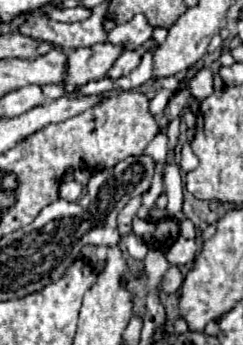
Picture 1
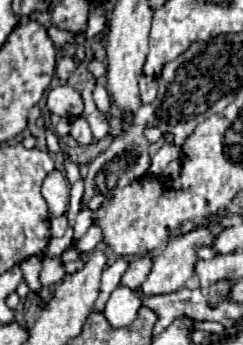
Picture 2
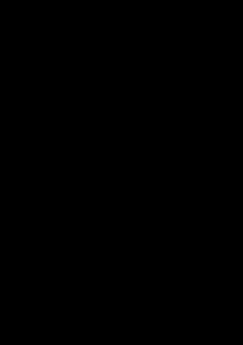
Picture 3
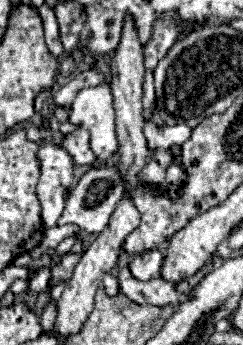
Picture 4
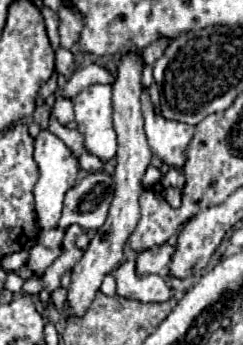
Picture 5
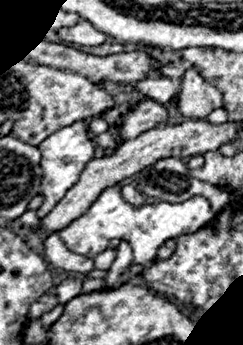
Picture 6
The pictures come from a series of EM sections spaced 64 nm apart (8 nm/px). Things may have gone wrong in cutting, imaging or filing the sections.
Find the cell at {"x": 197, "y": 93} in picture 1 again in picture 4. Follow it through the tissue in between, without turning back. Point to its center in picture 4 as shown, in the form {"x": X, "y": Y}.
{"x": 42, "y": 281}

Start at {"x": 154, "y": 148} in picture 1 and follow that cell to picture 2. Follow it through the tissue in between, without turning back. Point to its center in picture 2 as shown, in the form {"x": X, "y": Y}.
{"x": 84, "y": 221}

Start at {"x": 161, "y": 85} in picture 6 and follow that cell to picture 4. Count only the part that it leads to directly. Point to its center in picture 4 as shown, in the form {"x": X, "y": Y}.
{"x": 146, "y": 266}

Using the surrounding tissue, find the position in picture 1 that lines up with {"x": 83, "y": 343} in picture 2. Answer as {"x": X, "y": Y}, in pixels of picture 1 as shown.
{"x": 173, "y": 5}

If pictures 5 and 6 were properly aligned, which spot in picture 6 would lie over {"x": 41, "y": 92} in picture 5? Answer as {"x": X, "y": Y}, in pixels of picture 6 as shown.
{"x": 109, "y": 286}

